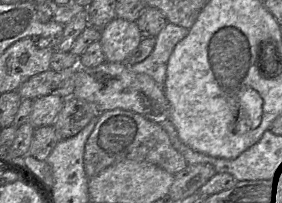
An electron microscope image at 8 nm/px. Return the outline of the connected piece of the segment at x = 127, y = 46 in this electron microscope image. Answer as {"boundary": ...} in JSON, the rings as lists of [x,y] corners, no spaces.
{"boundary":[[[116,17],[101,31],[99,42],[107,62],[125,63],[141,40],[136,22]]]}

